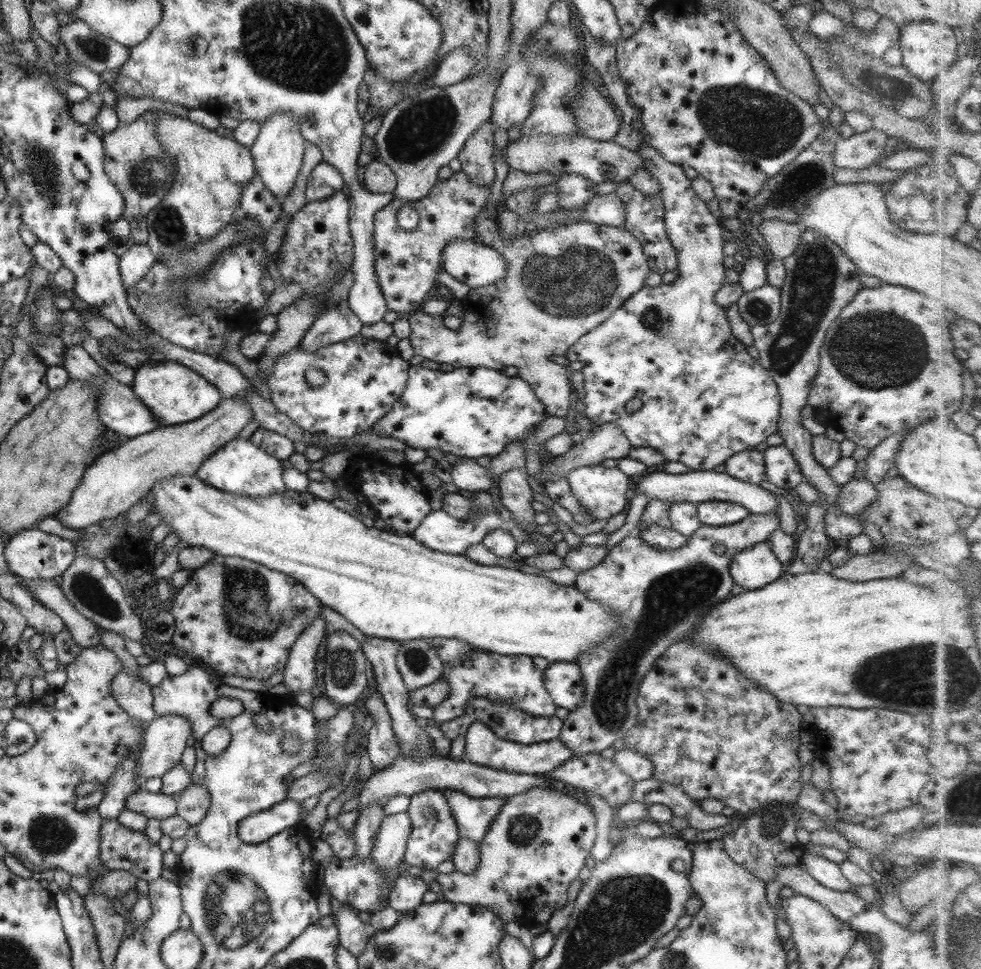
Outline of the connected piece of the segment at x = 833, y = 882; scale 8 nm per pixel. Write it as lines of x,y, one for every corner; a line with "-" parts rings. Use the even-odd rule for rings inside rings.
804,850
799,864
813,880
831,890
847,891
851,885
841,874
839,865
822,856

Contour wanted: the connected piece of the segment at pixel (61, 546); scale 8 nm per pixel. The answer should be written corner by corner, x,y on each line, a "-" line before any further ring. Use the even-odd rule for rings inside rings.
35,526
13,534
5,546
5,560
9,570
23,581
51,581
55,576
61,577
75,556
72,542
40,532

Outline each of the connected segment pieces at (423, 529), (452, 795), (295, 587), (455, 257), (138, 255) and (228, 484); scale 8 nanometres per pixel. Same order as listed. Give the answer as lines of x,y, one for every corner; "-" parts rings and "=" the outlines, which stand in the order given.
441,509
430,512
430,514
423,517
421,524
419,524
418,528
413,530
411,537
415,541
418,541
419,544
429,548
430,550
441,553
450,553
453,555
463,555
467,546
479,544
481,540
483,540
483,535
487,534
487,532
497,530
497,528
507,530
517,544
526,542
527,540
527,534
525,534
524,530
519,528
513,520
503,522
496,511
485,515
479,515
477,521
463,522
462,520
455,520
455,518
451,518
451,516
447,515
=
439,790
451,809
459,838
466,838
478,846
490,828
491,821
506,804
506,798
475,799
455,790
=
213,556
207,564
193,571
191,579
170,598
169,614
174,618
174,648
193,658
200,667
220,676
241,676
265,681
271,674
282,672
295,637
315,617
322,605
301,584
289,576
261,564
236,557
=
452,240
442,257
442,269
470,289
495,284
506,275
505,259
479,241
=
133,244
118,257
118,267
122,287
126,291
137,284
151,265
157,261
146,244
=
231,439
217,452
213,452
207,460
200,464
194,474
203,484
216,488
219,492
227,494
256,496
269,496
281,494
286,488
282,481
281,461
269,456
263,449
257,448
247,439

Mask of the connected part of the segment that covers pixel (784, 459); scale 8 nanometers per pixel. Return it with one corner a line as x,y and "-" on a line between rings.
781,444
767,447
762,455
765,478
773,486
792,492
793,488
802,481
803,476
799,467
786,446

